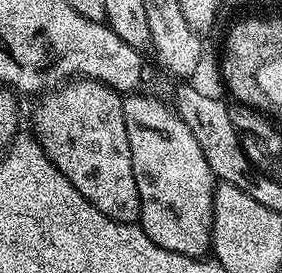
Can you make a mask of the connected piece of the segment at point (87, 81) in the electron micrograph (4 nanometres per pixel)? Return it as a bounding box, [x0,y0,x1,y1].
[32,78,141,223]

